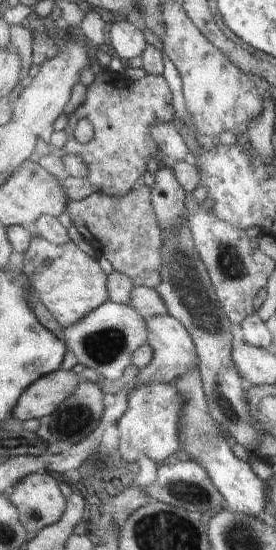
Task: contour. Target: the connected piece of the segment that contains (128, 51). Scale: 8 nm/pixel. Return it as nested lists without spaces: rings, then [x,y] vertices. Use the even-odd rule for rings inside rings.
[[[120,20],[111,27],[110,52],[118,55],[126,64],[132,57],[141,55],[146,47],[144,34],[136,26],[127,21]]]

